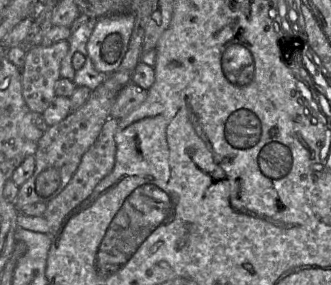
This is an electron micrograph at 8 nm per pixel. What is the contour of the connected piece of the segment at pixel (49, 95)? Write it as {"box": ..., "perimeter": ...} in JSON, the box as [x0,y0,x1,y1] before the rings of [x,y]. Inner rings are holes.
{"box":[21,40,69,114],"perimeter":[[[68,40],[50,46],[38,45],[26,51],[21,73],[22,96],[28,108],[42,114],[52,103],[60,65],[69,50]]]}

